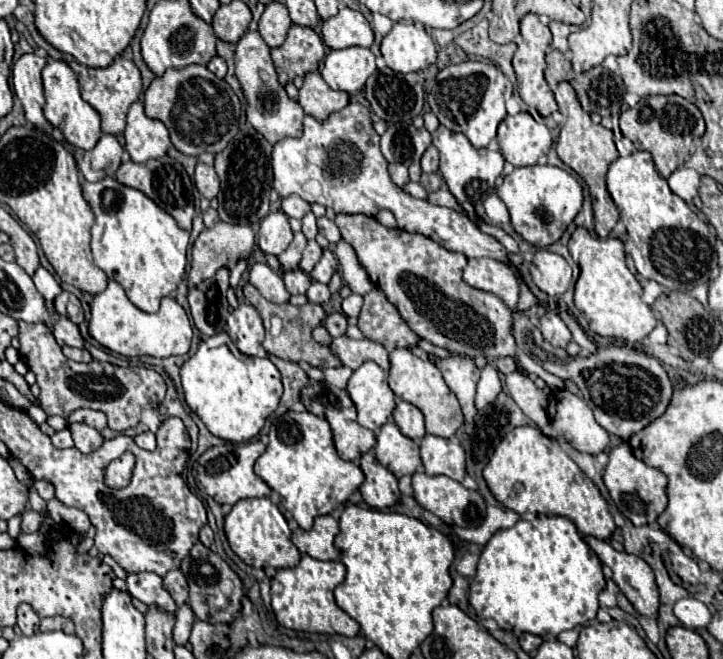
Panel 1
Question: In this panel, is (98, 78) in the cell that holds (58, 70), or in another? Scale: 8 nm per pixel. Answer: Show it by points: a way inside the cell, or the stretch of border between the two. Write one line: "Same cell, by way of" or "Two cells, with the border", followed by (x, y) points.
Two cells, with the border (69, 64), (79, 79), (82, 99), (92, 105), (101, 117), (102, 134)

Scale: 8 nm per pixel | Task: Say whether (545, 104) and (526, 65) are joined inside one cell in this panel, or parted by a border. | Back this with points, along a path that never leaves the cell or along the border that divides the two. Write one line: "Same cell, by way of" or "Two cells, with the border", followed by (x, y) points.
Same cell, by way of (532, 99)

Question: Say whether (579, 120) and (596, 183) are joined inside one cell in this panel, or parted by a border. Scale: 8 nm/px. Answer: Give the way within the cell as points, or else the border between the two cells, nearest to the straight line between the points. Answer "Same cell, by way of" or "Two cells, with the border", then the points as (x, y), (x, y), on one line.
Same cell, by way of (579, 154)

